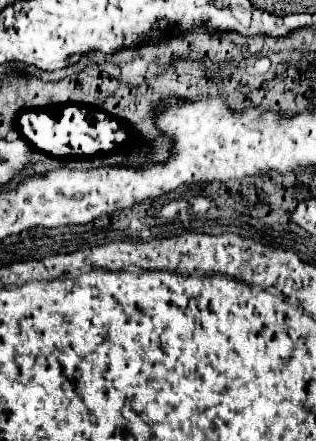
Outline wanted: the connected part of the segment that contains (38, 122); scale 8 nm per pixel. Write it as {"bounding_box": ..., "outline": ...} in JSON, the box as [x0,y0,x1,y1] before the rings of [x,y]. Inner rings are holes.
{"bounding_box":[17,109,82,151],"outline":[[[41,109],[28,110],[19,115],[17,128],[29,144],[38,151],[42,151],[40,148],[68,148],[68,116],[82,118],[82,112],[61,112],[59,117],[53,117],[42,112]]]}

